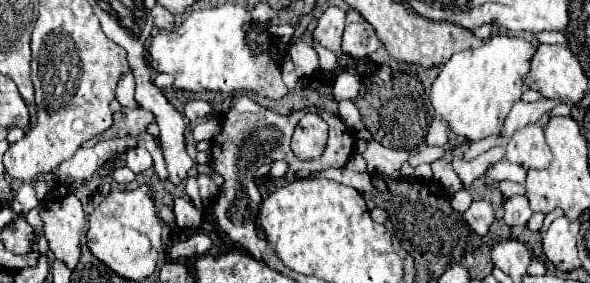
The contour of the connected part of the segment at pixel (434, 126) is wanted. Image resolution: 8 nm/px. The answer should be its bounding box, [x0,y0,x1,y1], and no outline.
[425,117,449,147]

